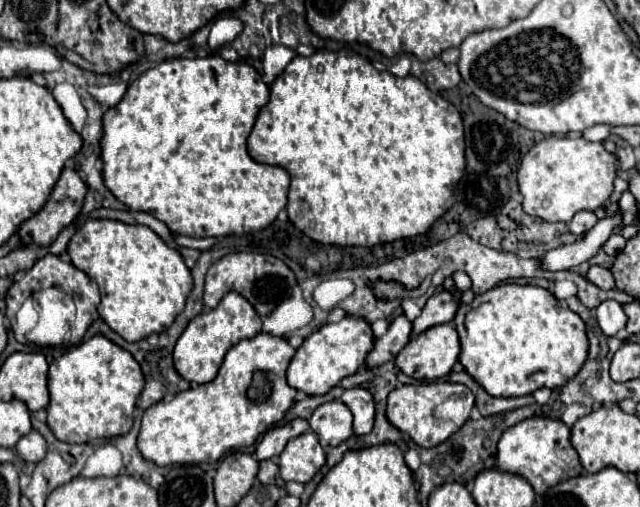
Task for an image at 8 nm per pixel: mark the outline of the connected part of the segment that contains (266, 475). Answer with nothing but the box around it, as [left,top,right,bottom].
[257,461,283,487]

